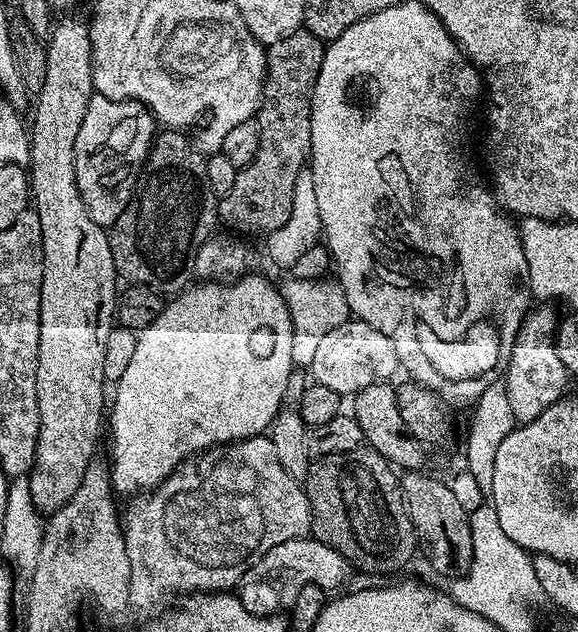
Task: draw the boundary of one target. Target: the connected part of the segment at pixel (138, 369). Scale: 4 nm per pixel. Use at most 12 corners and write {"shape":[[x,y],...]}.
{"shape":[[260,272],[137,334],[107,414],[118,495],[264,435],[293,325]]}

